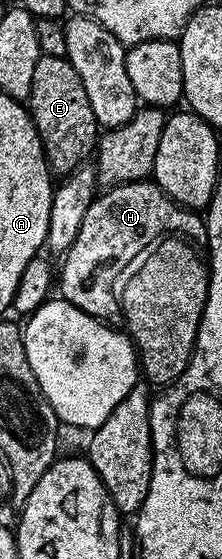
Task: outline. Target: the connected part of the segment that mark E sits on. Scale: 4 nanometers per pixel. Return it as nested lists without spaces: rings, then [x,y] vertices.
[[[41,55],[38,66],[34,66],[32,93],[28,96],[26,107],[40,135],[48,167],[57,177],[67,176],[93,155],[98,143],[94,110],[90,110],[90,98],[86,98],[78,70],[74,70],[67,58]]]

